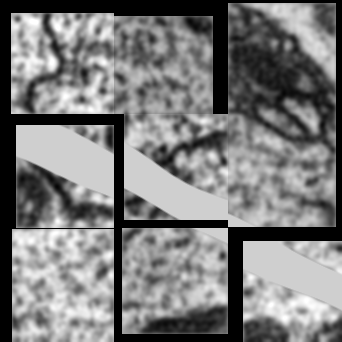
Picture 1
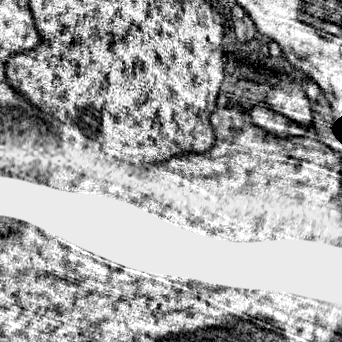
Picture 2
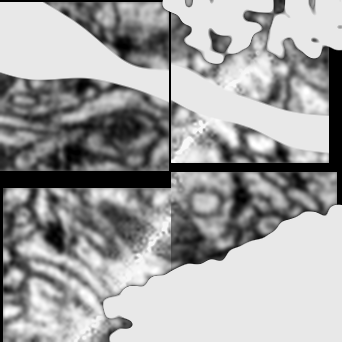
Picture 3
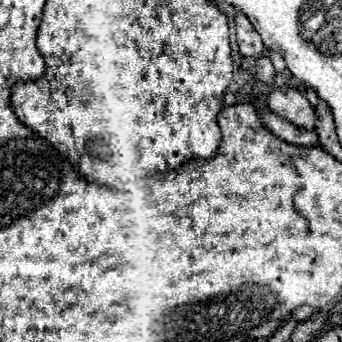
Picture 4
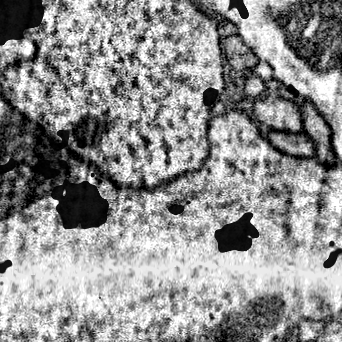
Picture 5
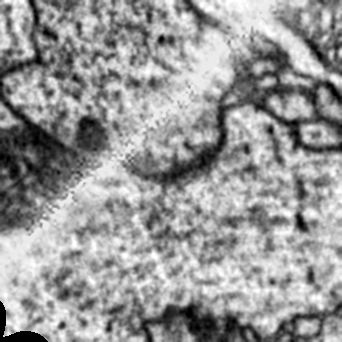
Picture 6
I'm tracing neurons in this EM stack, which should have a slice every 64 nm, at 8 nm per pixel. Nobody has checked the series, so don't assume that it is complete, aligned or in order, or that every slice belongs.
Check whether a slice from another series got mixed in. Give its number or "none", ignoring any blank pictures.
3

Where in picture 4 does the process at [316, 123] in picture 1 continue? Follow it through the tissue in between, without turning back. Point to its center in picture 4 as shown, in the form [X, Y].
[292, 105]

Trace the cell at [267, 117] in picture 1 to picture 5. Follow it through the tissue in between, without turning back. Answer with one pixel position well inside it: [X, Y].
[296, 146]

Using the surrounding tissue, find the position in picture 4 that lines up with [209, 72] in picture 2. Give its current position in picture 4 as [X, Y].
[216, 76]

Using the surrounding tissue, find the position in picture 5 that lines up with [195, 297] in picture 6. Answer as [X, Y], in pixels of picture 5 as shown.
[198, 304]

